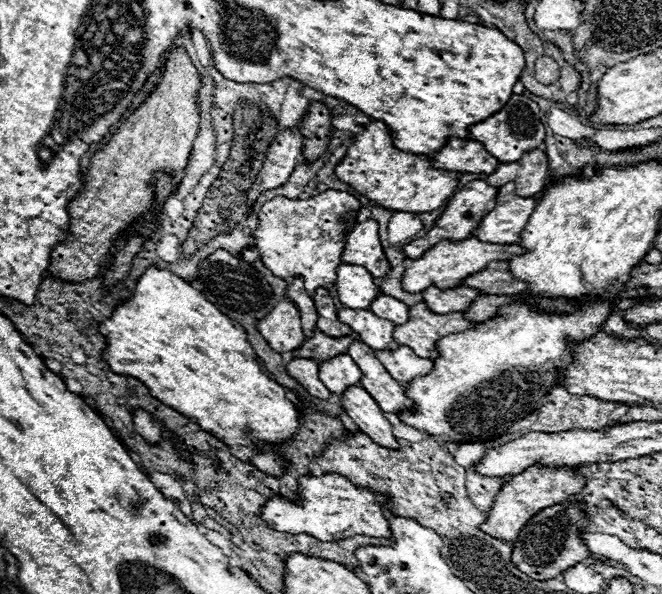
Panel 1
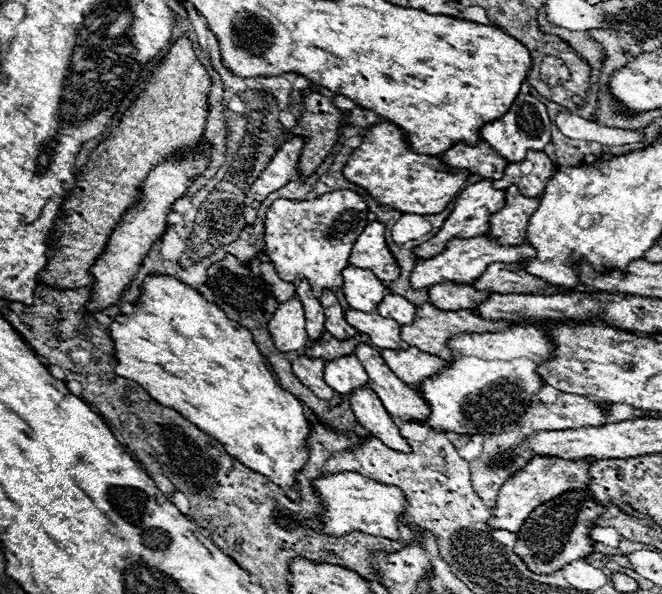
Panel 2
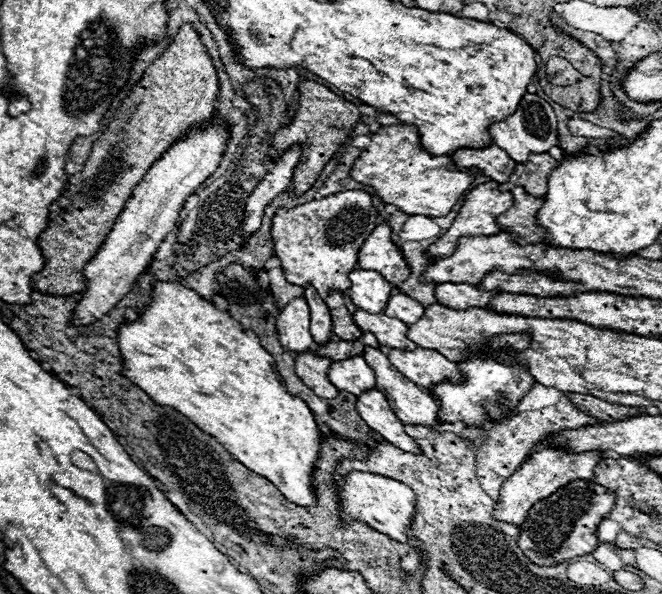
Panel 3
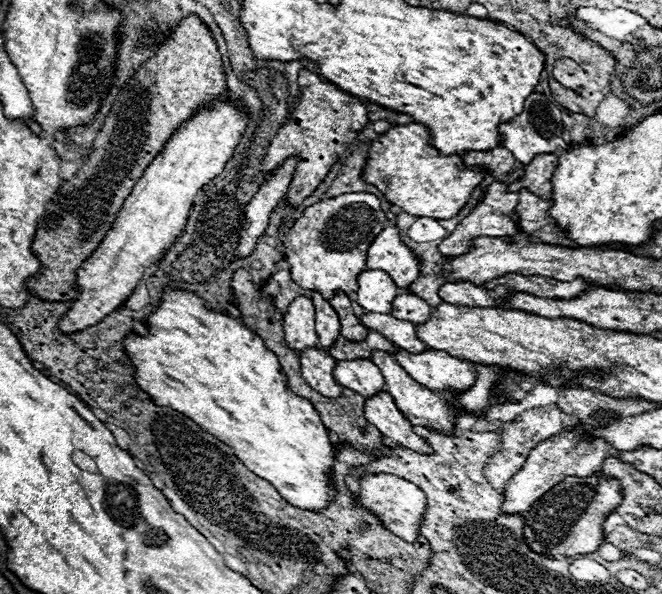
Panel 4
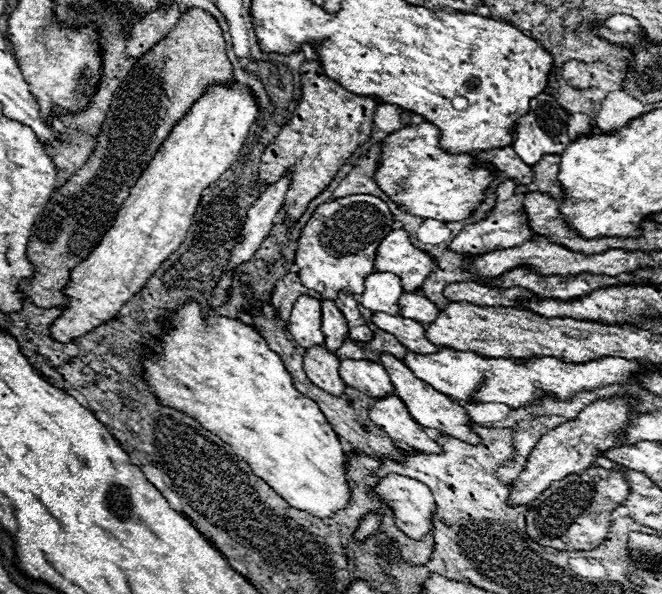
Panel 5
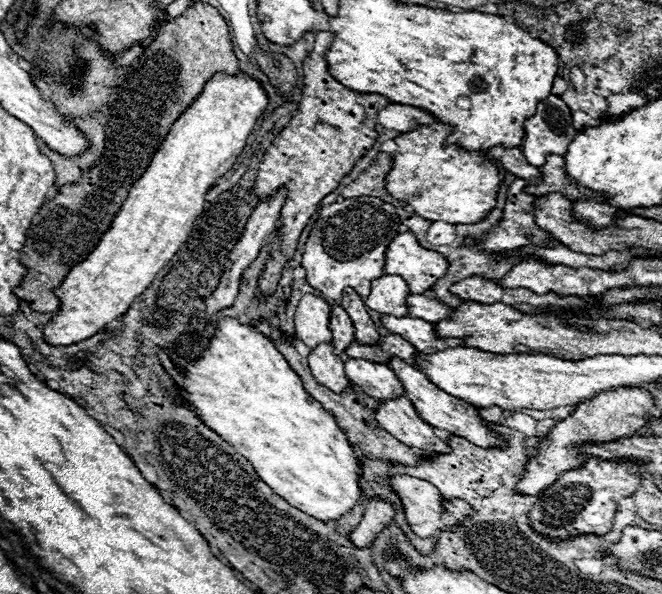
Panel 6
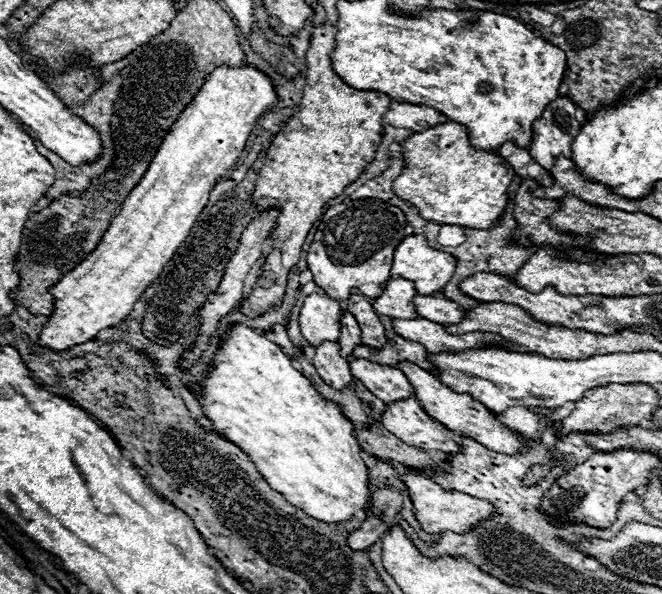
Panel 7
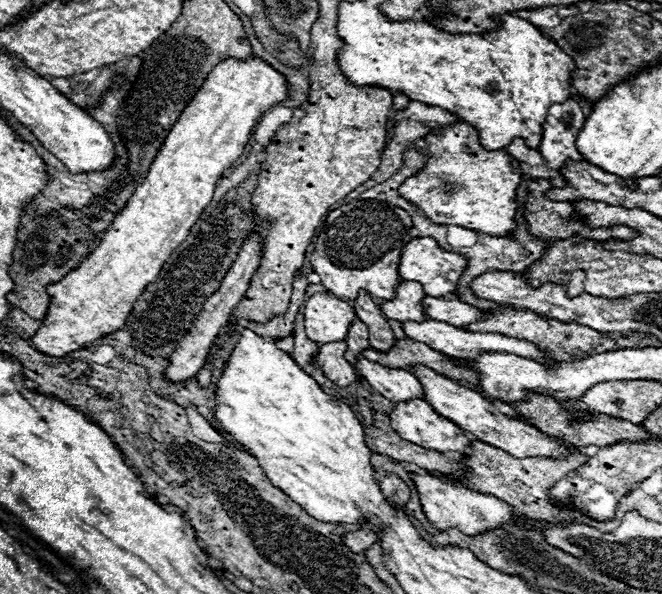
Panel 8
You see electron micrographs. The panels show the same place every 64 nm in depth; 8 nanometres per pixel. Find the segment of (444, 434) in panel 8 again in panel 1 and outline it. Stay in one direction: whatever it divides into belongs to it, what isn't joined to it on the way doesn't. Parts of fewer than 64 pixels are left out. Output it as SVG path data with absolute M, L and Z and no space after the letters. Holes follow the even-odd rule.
M350 386L348 390L344 390L342 392L342 406L344 406L346 414L352 418L352 422L364 434L368 434L376 444L388 446L388 448L398 448L398 442L392 436L390 422L382 416L382 410L372 400L372 396L366 394L364 388Z

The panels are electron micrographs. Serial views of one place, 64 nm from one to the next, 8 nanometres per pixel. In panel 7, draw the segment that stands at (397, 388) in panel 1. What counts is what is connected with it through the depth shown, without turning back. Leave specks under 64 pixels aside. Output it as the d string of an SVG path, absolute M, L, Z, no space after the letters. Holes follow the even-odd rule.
M400 362L400 364L396 364L396 368L402 370L402 374L414 386L414 398L420 402L420 406L426 410L426 414L430 418L434 418L436 422L440 422L442 426L450 428L452 432L462 432L468 438L472 438L472 440L480 442L482 446L486 446L490 450L496 450L496 452L516 454L518 450L524 450L524 446L520 442L520 434L516 430L510 430L508 426L500 424L498 418L486 406L472 400L472 396L454 394L452 390L448 390L448 386L440 384L428 370L422 370L420 366L416 366L412 362Z

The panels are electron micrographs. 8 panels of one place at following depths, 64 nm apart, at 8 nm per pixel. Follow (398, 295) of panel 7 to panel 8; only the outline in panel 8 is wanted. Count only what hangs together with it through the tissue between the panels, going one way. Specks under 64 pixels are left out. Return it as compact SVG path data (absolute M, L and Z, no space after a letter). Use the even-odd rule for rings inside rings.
M402 280L396 286L396 298L384 300L380 304L380 310L386 318L398 320L398 322L406 322L406 320L422 322L422 320L428 320L422 310L422 298L424 298L424 292L418 282Z

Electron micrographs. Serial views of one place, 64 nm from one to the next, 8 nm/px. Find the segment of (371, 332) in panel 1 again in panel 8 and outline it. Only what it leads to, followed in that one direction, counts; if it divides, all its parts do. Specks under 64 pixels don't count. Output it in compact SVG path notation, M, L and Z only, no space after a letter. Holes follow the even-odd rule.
M424 320L424 322L402 322L402 330L408 338L416 340L416 342L424 342L428 346L432 346L432 350L440 350L442 354L448 354L452 358L466 358L466 360L474 360L476 356L480 356L482 352L510 352L516 356L524 356L524 358L538 358L538 360L546 360L548 356L544 352L540 352L534 344L526 342L526 340L516 340L516 338L508 338L502 334L494 334L494 332L468 332L468 330L460 330L452 324L446 322L438 322L438 320Z

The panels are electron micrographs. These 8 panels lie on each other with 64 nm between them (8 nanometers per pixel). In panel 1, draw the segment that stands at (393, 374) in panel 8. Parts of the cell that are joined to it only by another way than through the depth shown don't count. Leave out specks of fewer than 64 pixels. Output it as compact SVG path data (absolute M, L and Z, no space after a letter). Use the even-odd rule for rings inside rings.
M340 354L318 364L318 378L332 394L342 394L348 386L358 384L362 372L348 354Z

